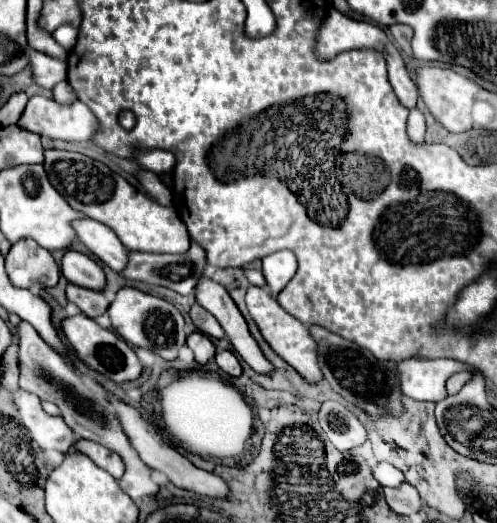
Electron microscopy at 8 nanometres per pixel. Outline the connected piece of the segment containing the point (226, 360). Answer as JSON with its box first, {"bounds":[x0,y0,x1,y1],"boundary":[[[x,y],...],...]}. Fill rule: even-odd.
{"bounds":[216,351,242,377],"boundary":[[[222,351],[222,353],[218,353],[218,355],[216,355],[216,363],[218,363],[218,367],[220,367],[224,373],[228,373],[230,377],[240,377],[240,375],[242,375],[242,367],[240,367],[240,363],[238,363],[238,359],[236,359],[236,355],[234,355],[232,351]]]}

